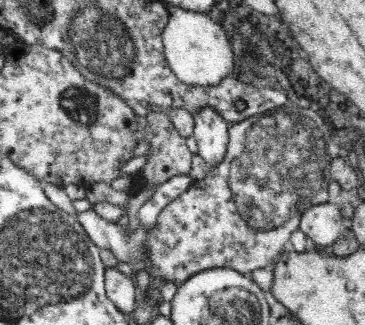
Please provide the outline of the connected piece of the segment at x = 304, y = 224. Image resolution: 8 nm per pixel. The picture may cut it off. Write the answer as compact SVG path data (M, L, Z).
M329 202L310 207L300 219L299 230L307 235L310 245L327 248L347 230L340 209Z

